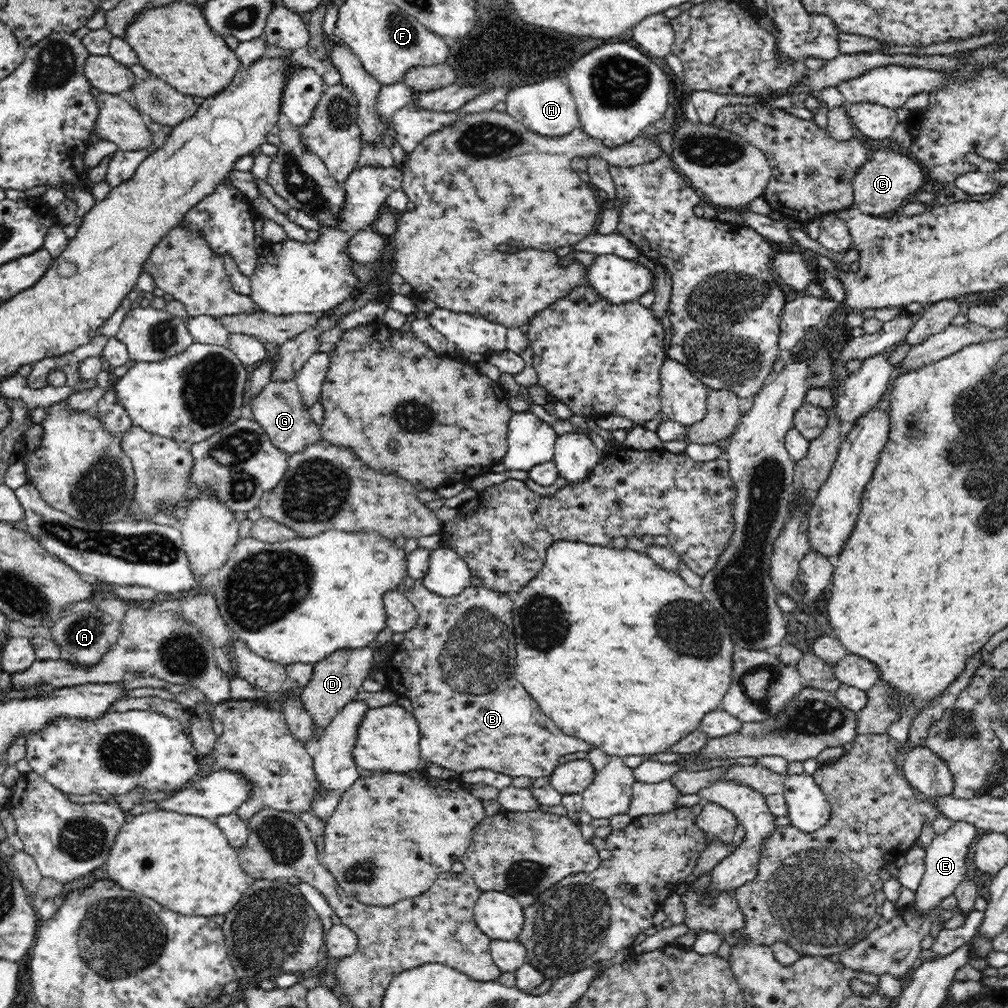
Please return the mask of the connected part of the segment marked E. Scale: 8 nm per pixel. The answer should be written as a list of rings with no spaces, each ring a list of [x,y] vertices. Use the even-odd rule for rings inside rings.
[[[956,821],[947,832],[932,840],[926,849],[924,876],[922,876],[922,881],[915,893],[915,901],[912,904],[912,909],[918,915],[928,915],[932,909],[939,906],[941,900],[952,895],[958,884],[965,880],[968,850],[970,850],[970,844],[972,845],[974,842],[978,831],[974,824]]]

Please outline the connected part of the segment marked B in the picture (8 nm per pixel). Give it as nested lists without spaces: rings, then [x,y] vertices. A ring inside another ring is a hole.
[[[417,583],[404,592],[404,596],[415,606],[419,614],[418,622],[408,632],[404,633],[404,639],[399,642],[391,653],[387,664],[384,666],[386,688],[400,697],[408,698],[413,706],[413,715],[417,718],[421,739],[420,762],[422,766],[428,762],[438,766],[455,770],[457,777],[463,772],[485,768],[494,772],[501,772],[506,776],[526,776],[526,778],[544,778],[550,776],[559,765],[558,760],[570,752],[588,752],[594,748],[589,742],[582,741],[575,736],[568,735],[556,726],[550,717],[541,712],[540,705],[529,695],[518,682],[515,673],[515,626],[513,624],[513,601],[507,593],[492,590],[486,586],[470,586],[460,594],[445,597],[428,590],[424,585]]]

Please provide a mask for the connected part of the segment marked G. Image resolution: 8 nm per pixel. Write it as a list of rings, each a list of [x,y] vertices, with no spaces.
[[[294,379],[290,382],[270,382],[254,398],[250,400],[250,408],[254,421],[258,422],[277,449],[289,455],[304,450],[314,442],[320,442],[320,426],[312,420],[309,408],[302,406],[300,391]]]

